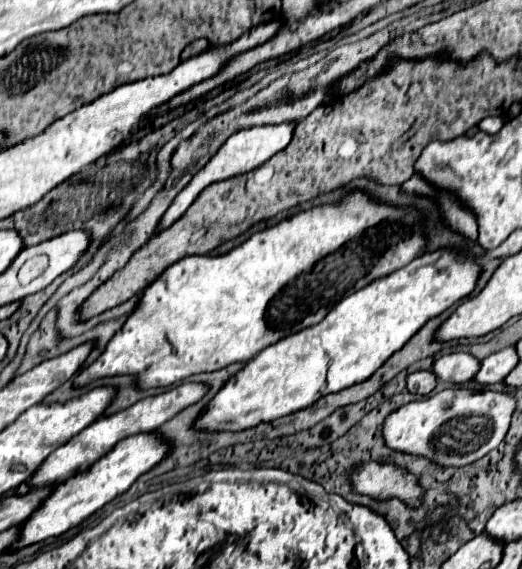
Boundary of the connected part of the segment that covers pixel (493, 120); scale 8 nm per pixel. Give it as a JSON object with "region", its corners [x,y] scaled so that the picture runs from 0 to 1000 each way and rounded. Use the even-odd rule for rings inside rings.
{"region":[[[937,204],[927,207],[916,220],[921,230],[927,230],[933,236],[946,237],[950,236],[966,220],[966,214],[958,206]]]}

